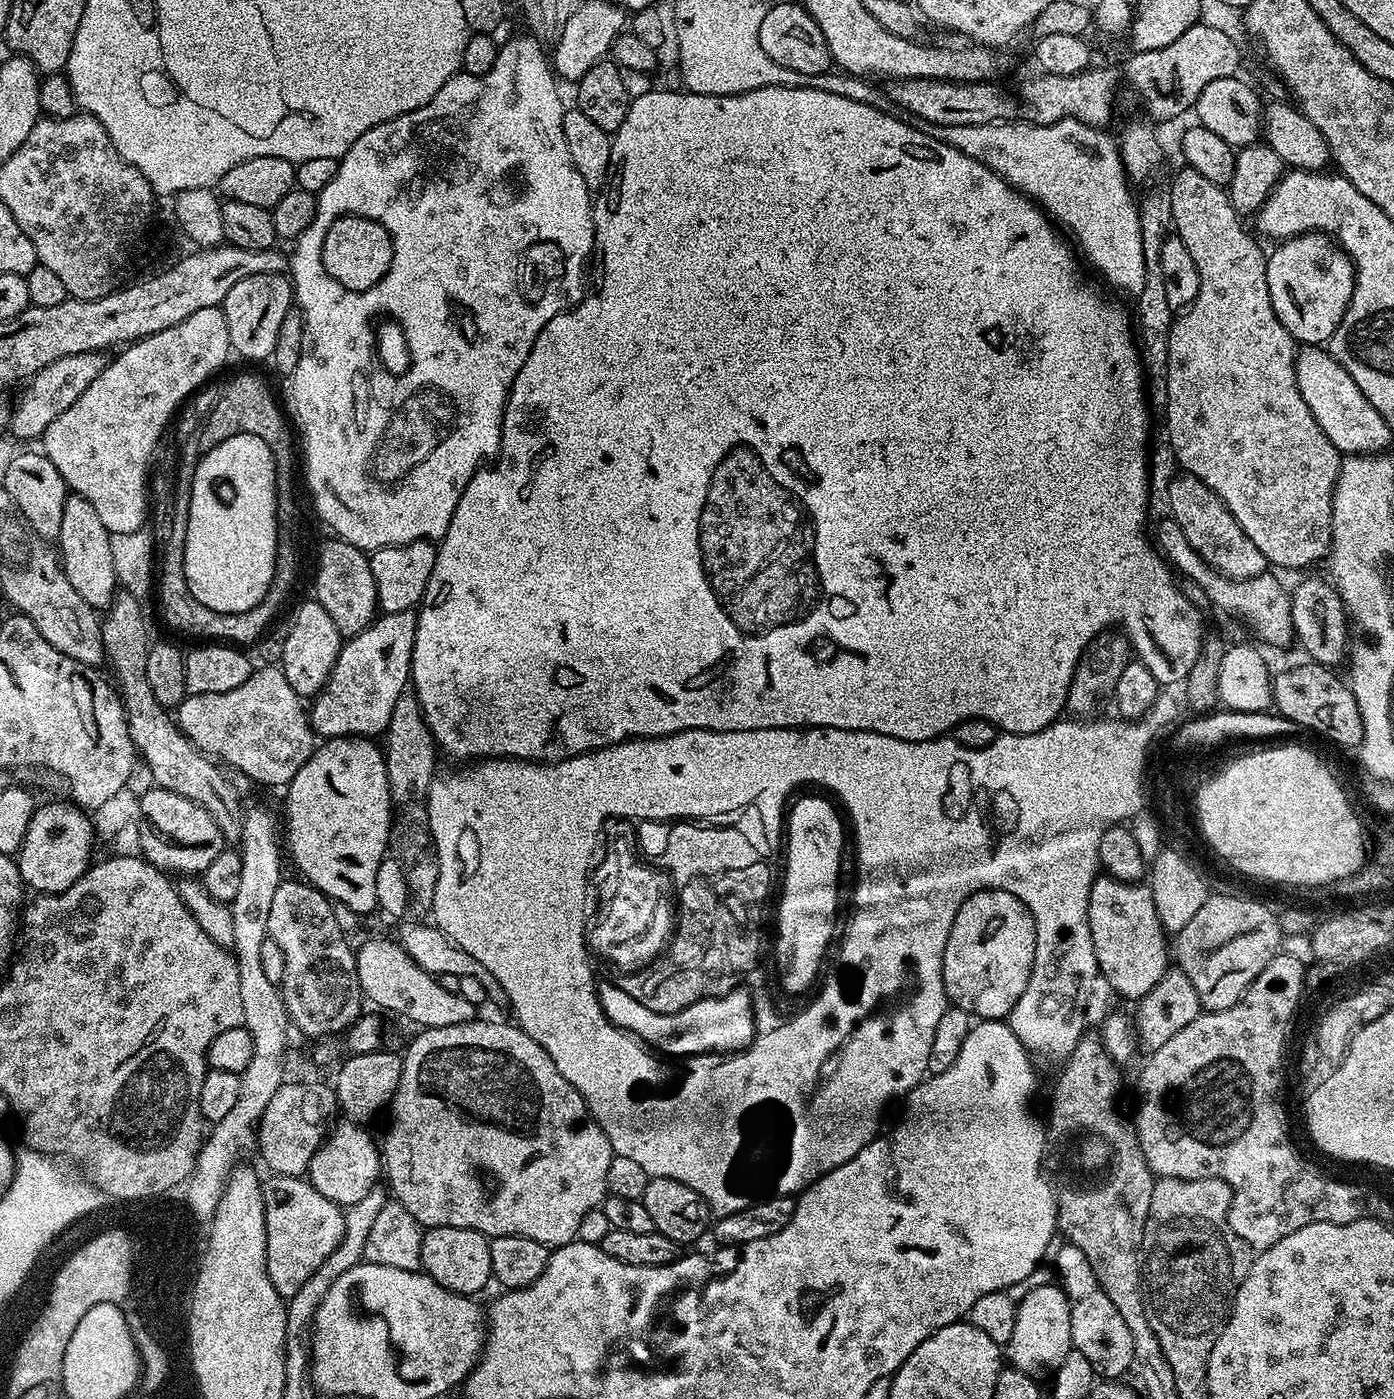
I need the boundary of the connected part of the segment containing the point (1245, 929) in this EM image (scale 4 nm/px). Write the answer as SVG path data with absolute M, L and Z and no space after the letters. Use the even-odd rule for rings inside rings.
M1211 893L1174 938L1174 956L1198 992L1201 1009L1226 1010L1247 992L1254 978L1280 951L1280 917L1266 905L1230 894Z

